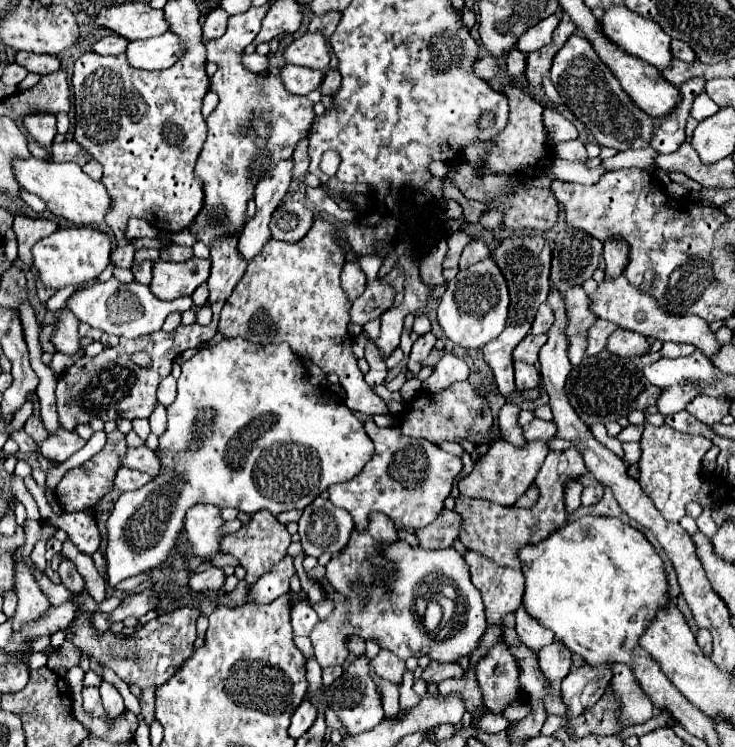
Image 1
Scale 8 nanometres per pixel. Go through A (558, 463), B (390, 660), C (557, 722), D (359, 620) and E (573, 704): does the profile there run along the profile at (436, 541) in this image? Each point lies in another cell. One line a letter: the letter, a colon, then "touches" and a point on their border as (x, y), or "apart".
A: touches (462, 522)
B: apart
C: apart
D: touches (435, 549)
E: apart

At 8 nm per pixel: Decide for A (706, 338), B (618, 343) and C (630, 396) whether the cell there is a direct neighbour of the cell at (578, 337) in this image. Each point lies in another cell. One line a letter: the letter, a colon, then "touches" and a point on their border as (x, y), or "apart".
A: touches (592, 309)
B: apart
C: touches (580, 363)

